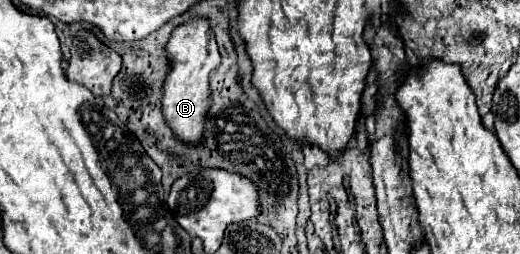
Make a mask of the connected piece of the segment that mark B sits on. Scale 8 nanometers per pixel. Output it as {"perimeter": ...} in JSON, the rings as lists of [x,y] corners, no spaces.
{"perimeter":[[[192,17],[190,21],[178,25],[166,43],[166,57],[170,63],[170,71],[166,75],[162,93],[164,121],[178,141],[200,145],[206,127],[206,113],[210,111],[212,101],[208,75],[220,65],[220,53],[210,21],[206,17]]]}

